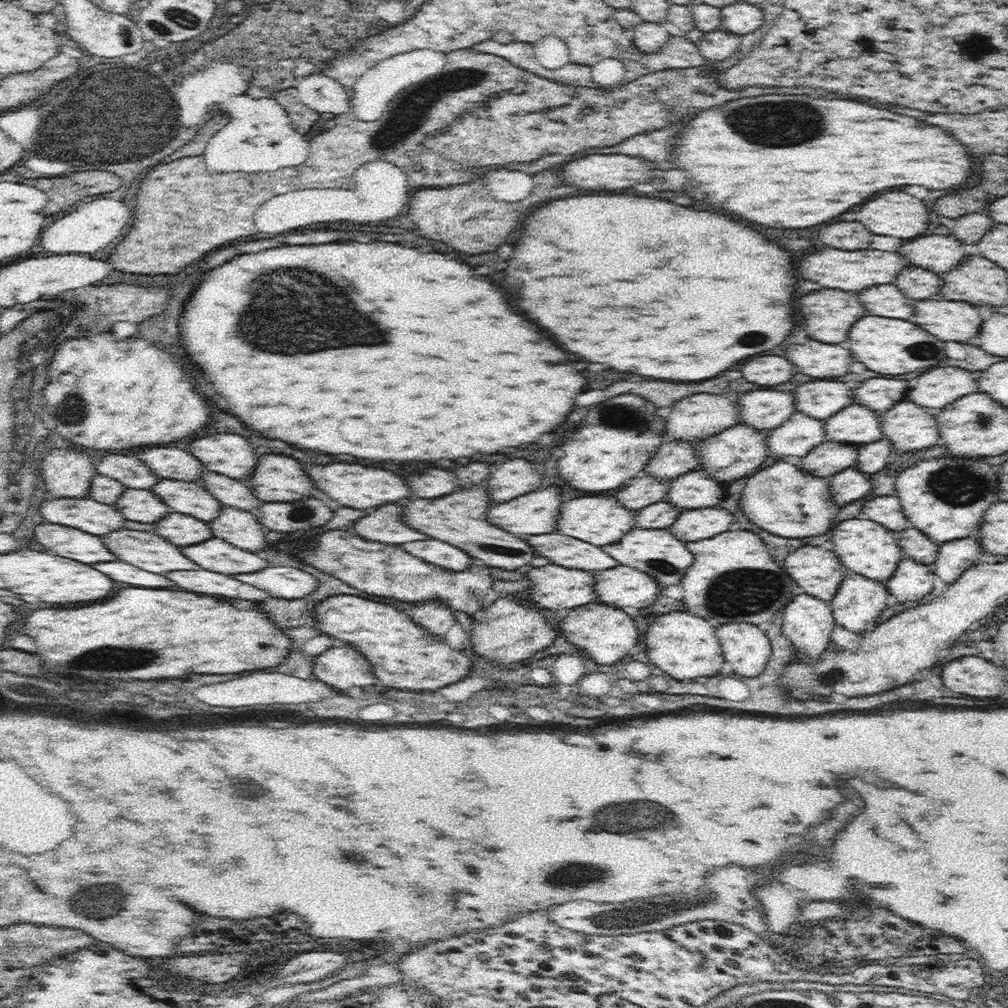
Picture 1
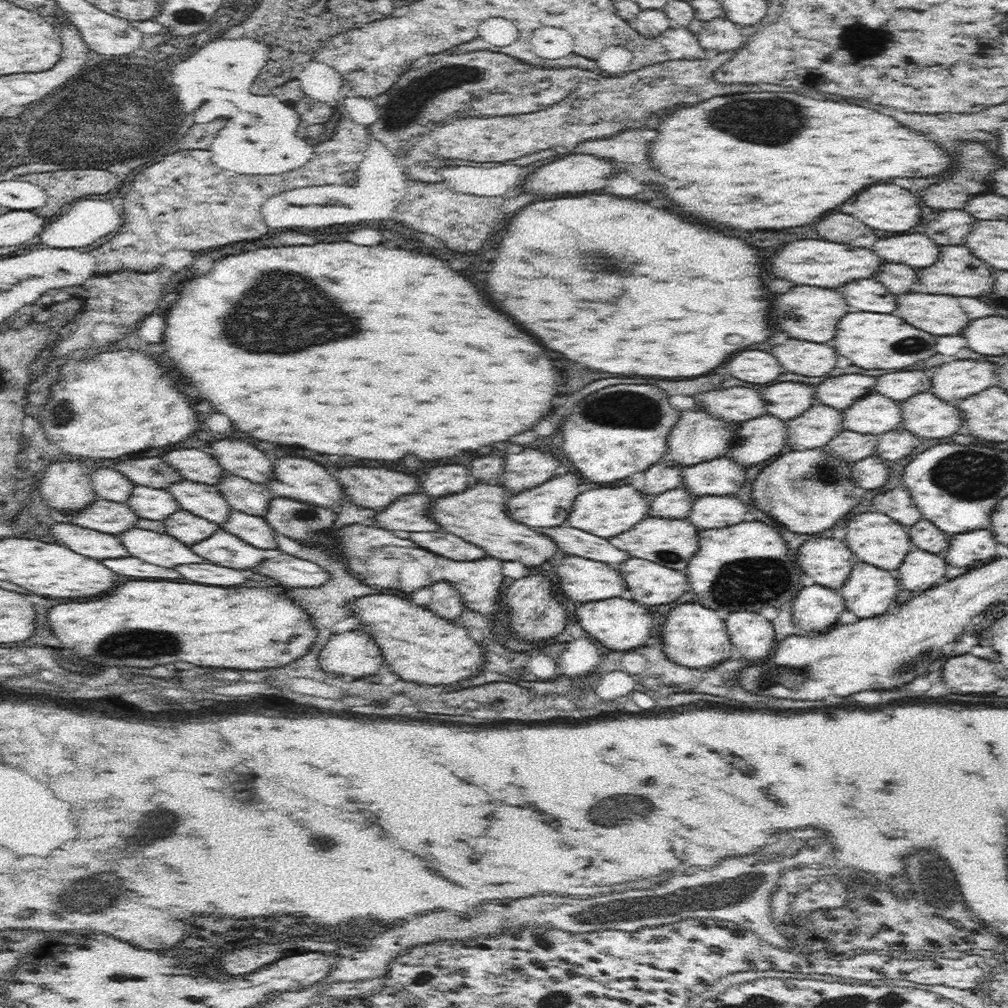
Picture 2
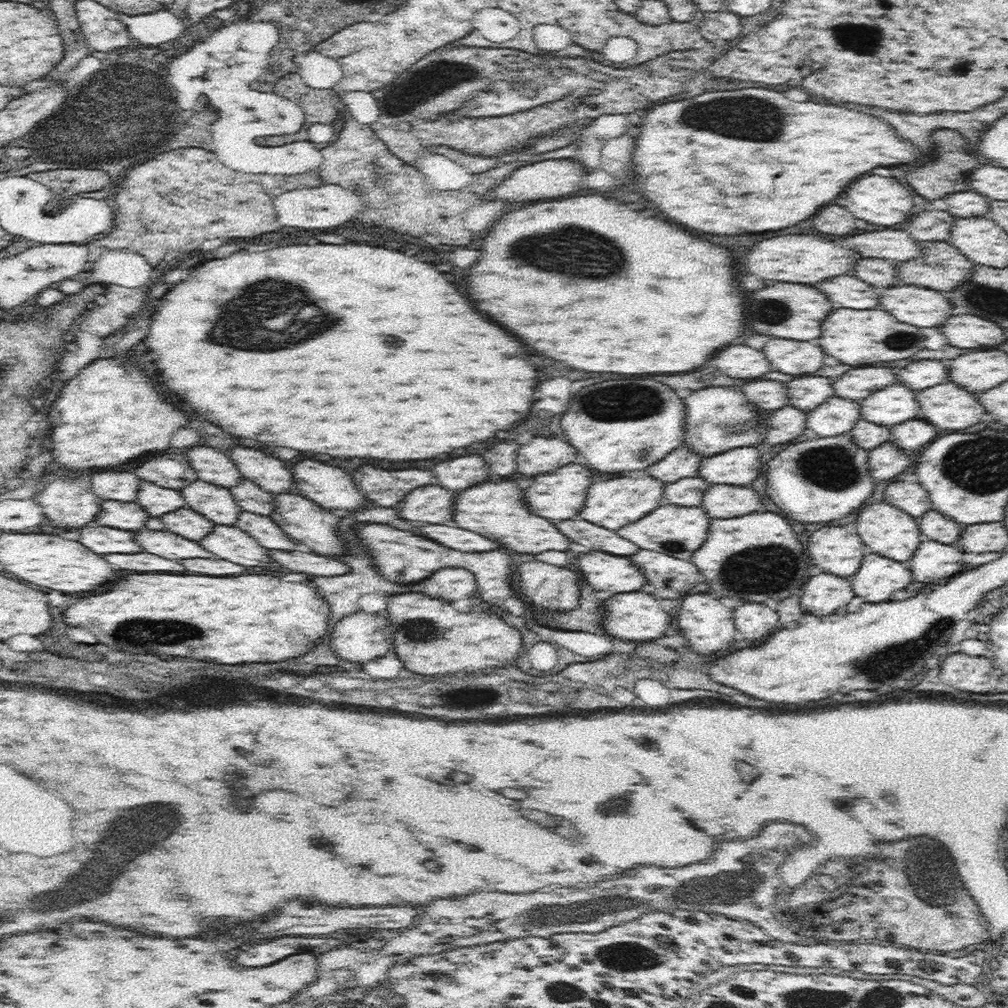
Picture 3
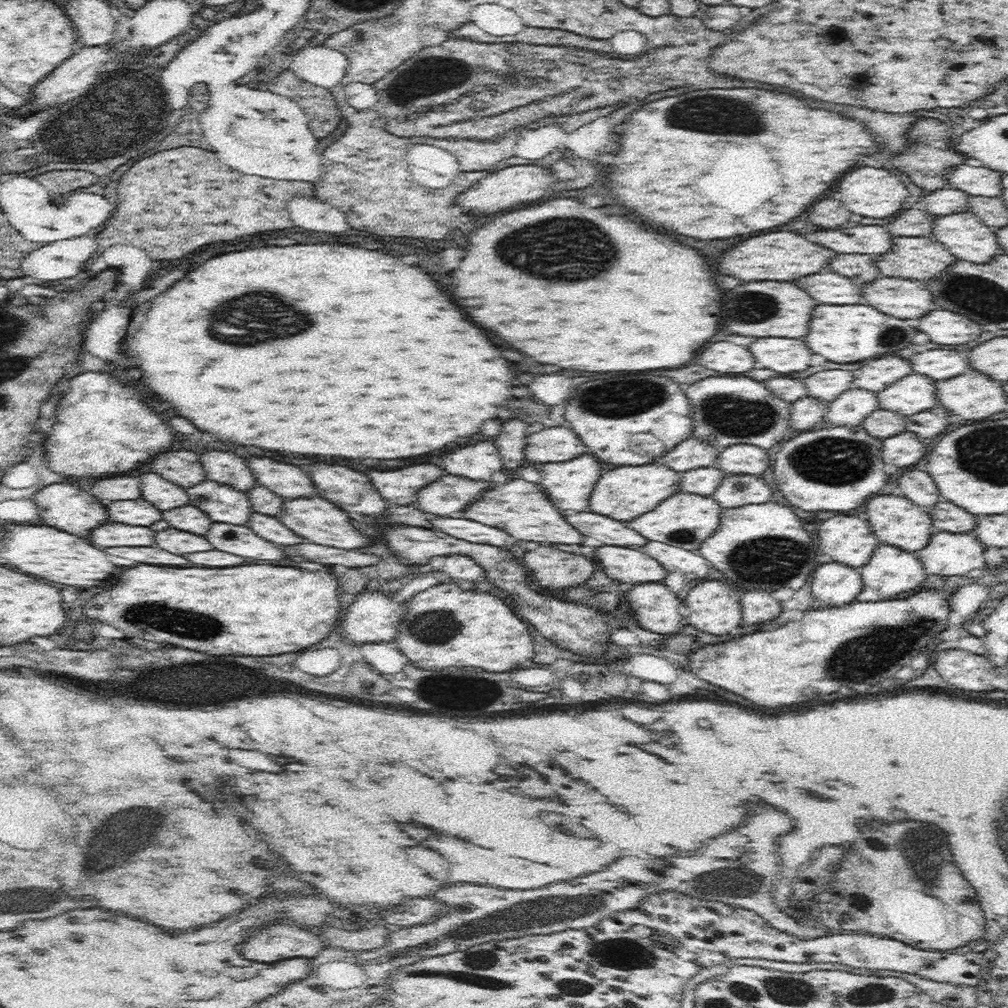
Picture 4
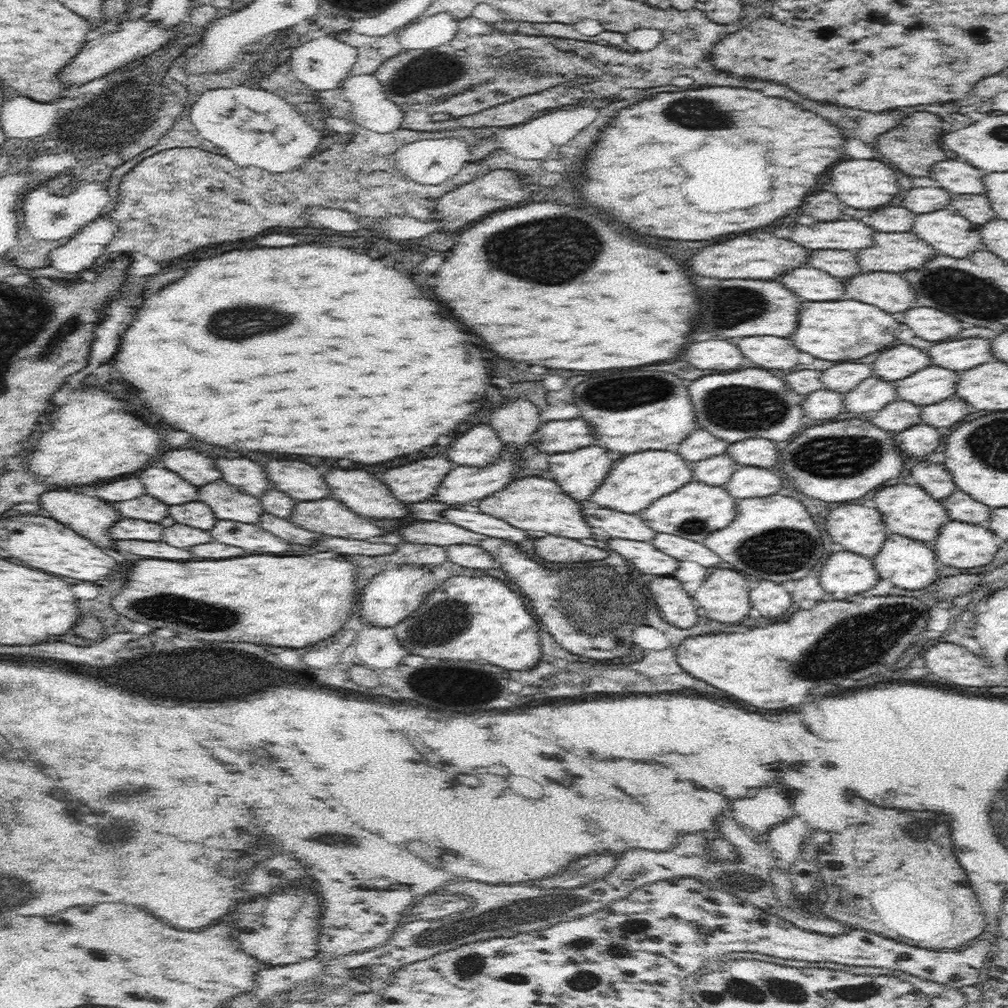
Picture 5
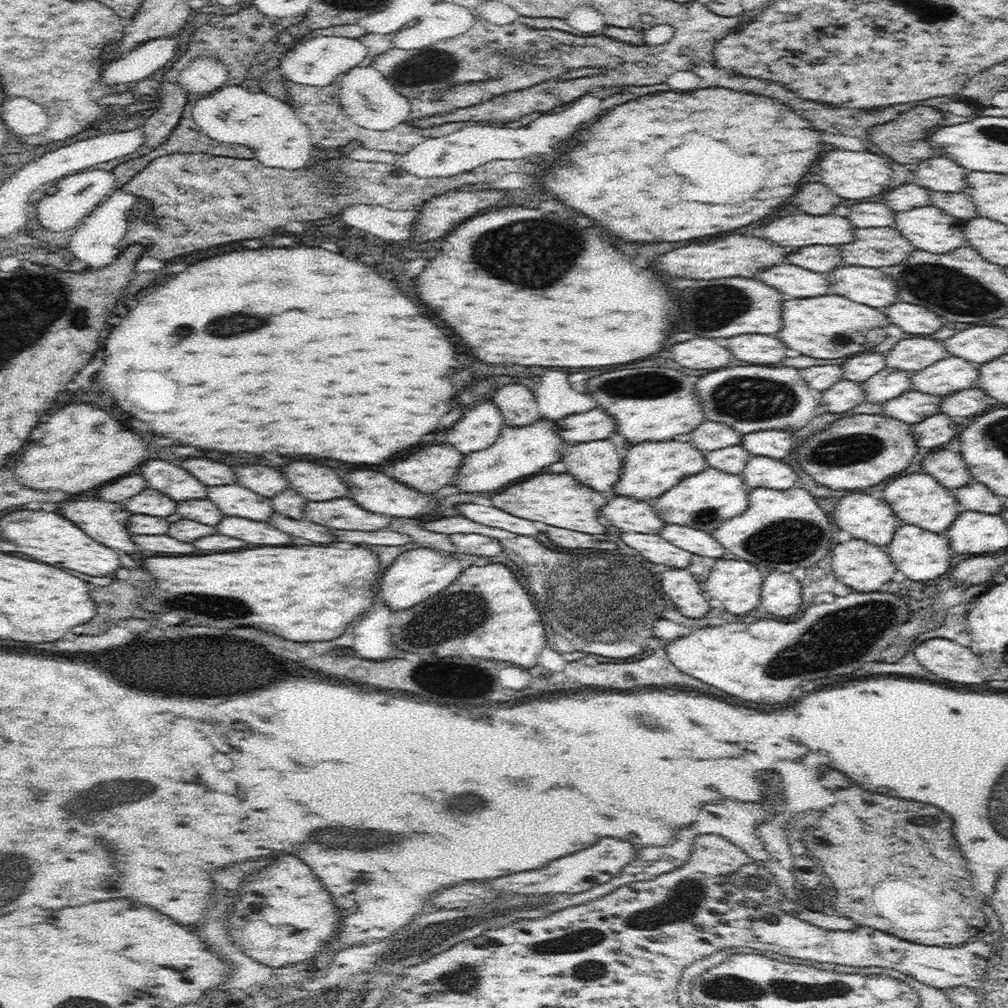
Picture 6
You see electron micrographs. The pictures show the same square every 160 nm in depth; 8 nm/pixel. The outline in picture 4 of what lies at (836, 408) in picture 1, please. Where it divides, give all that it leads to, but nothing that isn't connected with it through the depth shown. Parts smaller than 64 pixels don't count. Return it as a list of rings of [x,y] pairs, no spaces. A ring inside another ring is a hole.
[[[884,355],[877,359],[866,359],[862,366],[854,371],[855,380],[852,382],[851,388],[862,388],[877,393],[894,382],[898,382],[908,373],[912,373],[911,363],[909,360],[903,359],[902,356]]]

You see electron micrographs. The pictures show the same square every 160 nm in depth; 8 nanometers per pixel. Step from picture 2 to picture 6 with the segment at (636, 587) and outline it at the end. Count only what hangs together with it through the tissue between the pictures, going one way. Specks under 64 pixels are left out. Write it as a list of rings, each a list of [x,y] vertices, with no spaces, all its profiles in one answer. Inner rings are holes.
[[[667,524],[659,532],[659,535],[671,545],[682,548],[693,555],[720,559],[725,553],[724,547],[718,543],[718,539],[704,530],[696,530],[678,524]]]

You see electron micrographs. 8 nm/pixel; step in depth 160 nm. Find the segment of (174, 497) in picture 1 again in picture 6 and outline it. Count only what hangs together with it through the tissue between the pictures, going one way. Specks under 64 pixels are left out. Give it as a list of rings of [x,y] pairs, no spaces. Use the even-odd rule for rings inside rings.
[[[208,486],[208,498],[228,516],[264,520],[272,514],[268,500],[260,500],[256,492],[242,486]]]

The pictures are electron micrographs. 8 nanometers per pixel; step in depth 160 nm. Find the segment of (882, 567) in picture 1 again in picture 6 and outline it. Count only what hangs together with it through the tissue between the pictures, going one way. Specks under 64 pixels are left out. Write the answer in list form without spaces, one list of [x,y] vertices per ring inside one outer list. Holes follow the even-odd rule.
[[[928,473],[896,476],[883,491],[884,500],[892,507],[897,520],[901,520],[902,523],[918,525],[930,532],[944,533],[960,513],[957,510],[958,500],[952,494],[952,490],[942,486]]]

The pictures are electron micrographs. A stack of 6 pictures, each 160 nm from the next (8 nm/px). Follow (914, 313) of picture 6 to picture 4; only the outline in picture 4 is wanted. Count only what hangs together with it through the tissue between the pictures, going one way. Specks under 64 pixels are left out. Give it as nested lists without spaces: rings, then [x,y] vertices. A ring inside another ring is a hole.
[[[932,309],[920,319],[918,331],[925,333],[932,343],[939,345],[960,345],[976,340],[984,334],[977,322],[957,312],[946,309]]]

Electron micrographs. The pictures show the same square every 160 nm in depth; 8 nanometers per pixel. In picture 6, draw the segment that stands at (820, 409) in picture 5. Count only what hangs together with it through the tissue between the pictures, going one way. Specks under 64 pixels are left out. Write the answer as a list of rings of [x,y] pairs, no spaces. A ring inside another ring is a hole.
[[[840,380],[828,390],[822,391],[818,412],[843,413],[859,404],[864,400],[862,386],[850,380]]]

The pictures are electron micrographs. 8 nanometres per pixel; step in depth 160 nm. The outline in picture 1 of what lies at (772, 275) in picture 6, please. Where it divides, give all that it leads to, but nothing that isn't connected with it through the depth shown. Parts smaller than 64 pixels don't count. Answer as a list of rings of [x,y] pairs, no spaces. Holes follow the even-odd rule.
[[[894,284],[867,288],[866,292],[860,294],[860,300],[862,300],[868,316],[886,316],[886,318],[908,320],[914,314],[912,299],[904,296],[901,289]]]

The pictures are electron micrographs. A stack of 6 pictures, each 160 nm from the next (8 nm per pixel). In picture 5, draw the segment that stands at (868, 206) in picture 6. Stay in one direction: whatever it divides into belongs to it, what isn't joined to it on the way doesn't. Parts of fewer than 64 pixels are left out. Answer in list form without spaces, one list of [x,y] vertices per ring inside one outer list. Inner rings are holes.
[[[895,202],[877,208],[868,216],[867,221],[874,231],[906,232],[913,227],[915,216],[914,212]]]

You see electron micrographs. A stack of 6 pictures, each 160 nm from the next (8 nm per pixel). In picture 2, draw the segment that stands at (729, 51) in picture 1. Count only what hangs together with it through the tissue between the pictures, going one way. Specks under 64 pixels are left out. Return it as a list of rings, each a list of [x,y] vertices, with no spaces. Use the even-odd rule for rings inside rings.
[[[724,17],[700,22],[695,19],[688,29],[698,37],[700,46],[704,49],[736,51],[743,46],[745,37],[740,33],[740,26]]]

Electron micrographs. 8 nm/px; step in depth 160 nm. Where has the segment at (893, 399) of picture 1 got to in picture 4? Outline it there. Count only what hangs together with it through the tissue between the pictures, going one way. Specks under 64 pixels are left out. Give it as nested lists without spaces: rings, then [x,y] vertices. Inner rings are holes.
[[[926,350],[909,360],[912,372],[931,376],[935,382],[970,371],[967,353],[958,350]]]

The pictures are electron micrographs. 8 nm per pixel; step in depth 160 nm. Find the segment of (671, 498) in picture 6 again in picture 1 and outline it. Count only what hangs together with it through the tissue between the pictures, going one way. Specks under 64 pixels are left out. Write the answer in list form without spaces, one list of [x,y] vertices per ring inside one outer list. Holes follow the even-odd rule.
[[[634,527],[627,532],[617,543],[607,544],[601,547],[607,555],[612,556],[618,564],[630,566],[634,569],[644,571],[652,577],[658,587],[663,590],[672,584],[681,582],[688,568],[693,563],[694,557],[686,543],[676,539],[676,536],[668,528],[638,528]]]

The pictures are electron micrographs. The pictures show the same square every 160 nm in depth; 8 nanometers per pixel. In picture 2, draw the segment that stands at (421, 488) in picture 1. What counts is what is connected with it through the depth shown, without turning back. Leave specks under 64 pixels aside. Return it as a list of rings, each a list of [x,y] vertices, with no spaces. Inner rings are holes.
[[[460,464],[436,466],[428,470],[428,476],[422,482],[422,488],[428,496],[446,496],[456,494],[468,488],[468,468]]]

